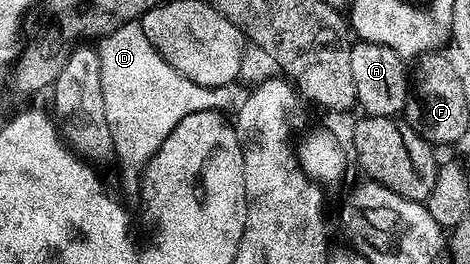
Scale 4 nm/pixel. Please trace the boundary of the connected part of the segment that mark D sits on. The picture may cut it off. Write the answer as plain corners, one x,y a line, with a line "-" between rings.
139,21
126,23
103,37
98,52
106,123
112,132
114,160
120,164
120,175
132,195
139,194
144,166
158,147
162,147
166,135
170,135
170,131
174,131
186,115
207,109
235,111
248,98
249,90
236,85
240,83
221,83
213,87
186,79
175,67
166,63
166,59
162,59
152,41
146,39
146,31
142,31

